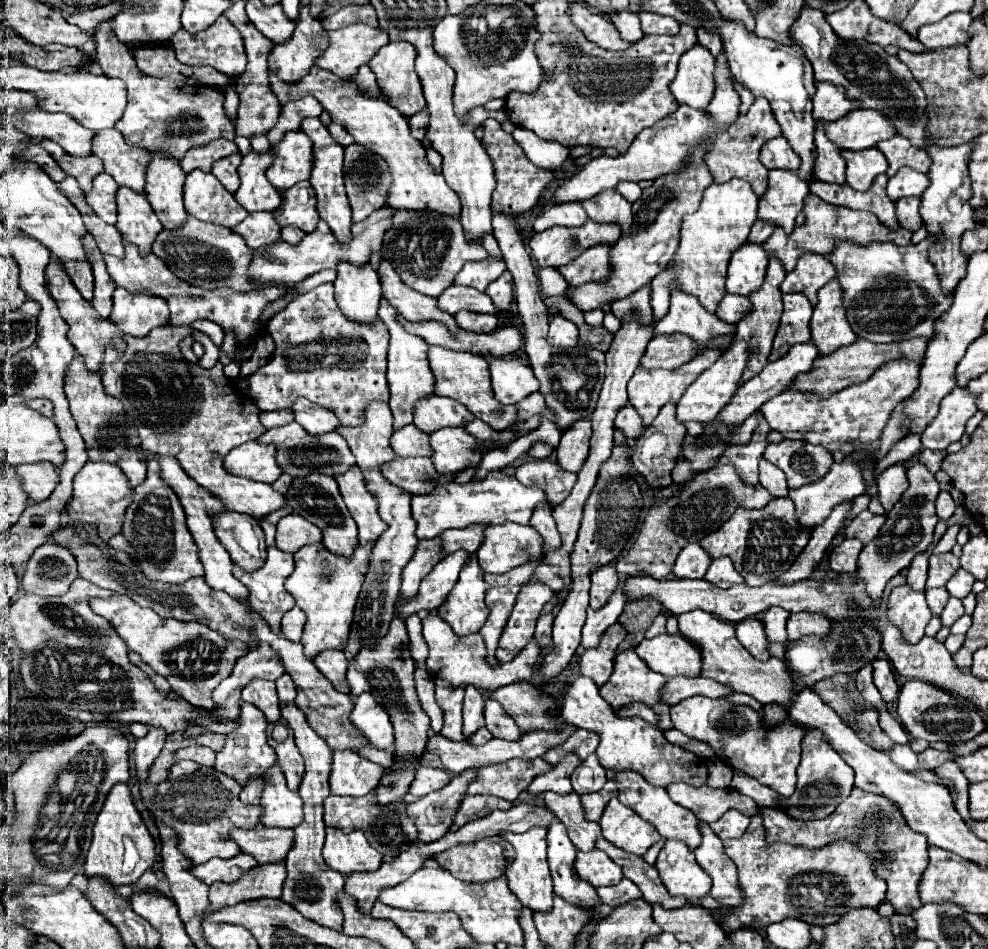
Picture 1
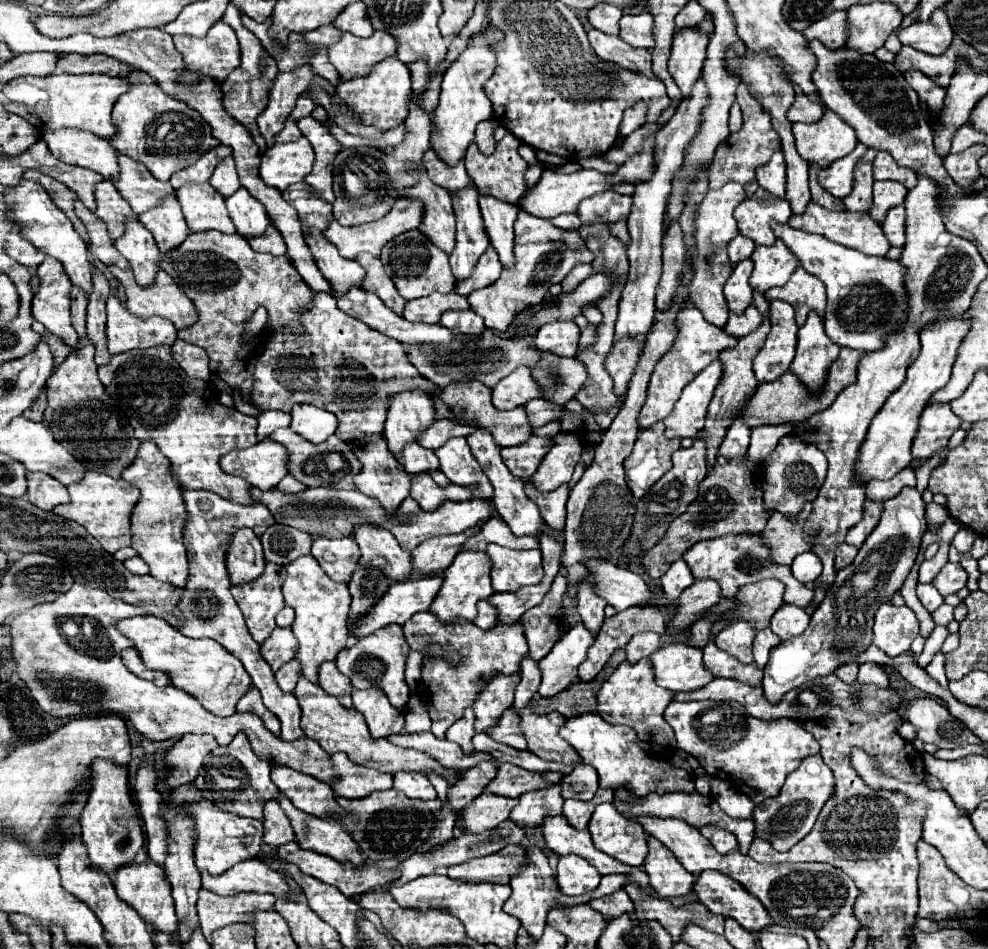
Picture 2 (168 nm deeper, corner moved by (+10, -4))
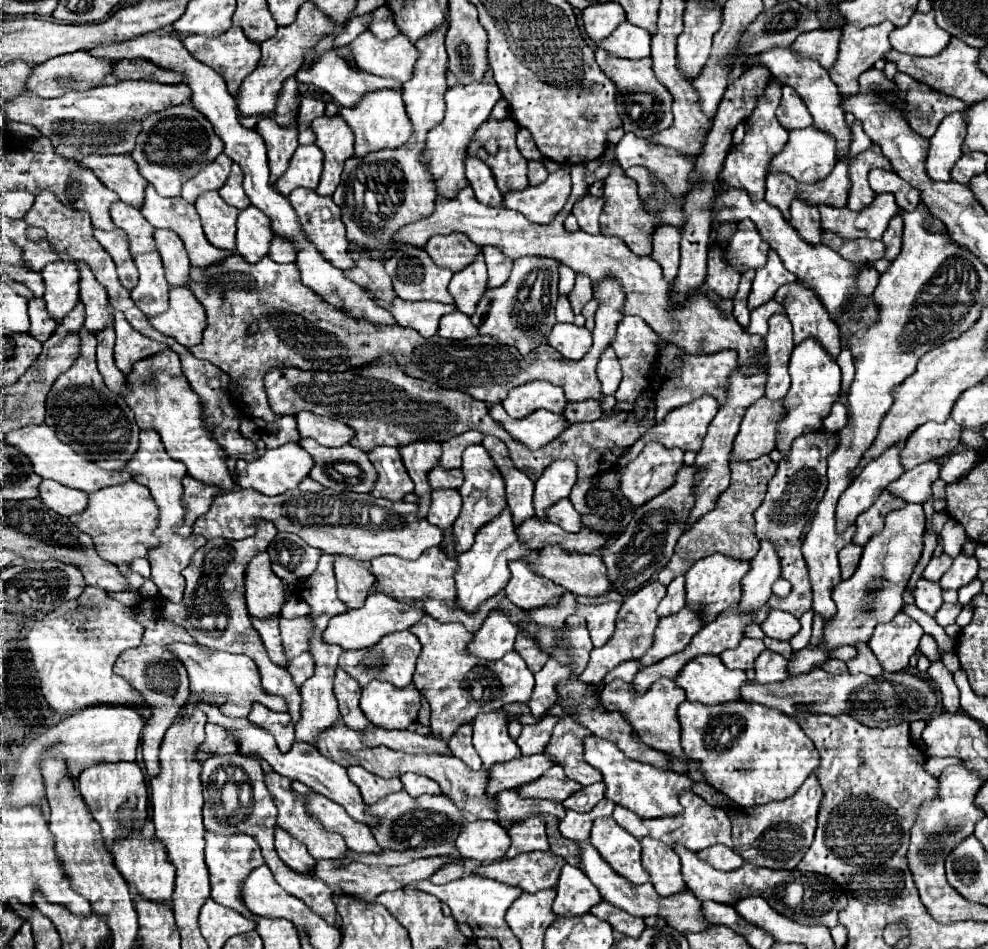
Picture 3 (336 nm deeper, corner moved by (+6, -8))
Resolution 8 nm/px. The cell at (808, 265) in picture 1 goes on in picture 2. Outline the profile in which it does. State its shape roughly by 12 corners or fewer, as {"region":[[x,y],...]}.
{"region":[[797,268],[785,286],[765,292],[795,308],[797,324],[807,314],[825,314],[825,284]]}

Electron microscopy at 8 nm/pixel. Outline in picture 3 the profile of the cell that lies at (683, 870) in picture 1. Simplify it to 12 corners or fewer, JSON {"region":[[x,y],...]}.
{"region":[[643,838],[643,868],[661,896],[685,890],[671,846]]}

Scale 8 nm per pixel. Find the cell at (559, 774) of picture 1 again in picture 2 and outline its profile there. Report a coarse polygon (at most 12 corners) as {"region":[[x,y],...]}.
{"region":[[561,784],[525,792],[511,812],[519,826],[541,826],[563,808]]}

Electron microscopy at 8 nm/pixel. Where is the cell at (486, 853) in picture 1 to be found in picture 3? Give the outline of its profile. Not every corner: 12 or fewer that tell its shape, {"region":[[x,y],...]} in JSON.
{"region":[[529,852],[473,872],[525,892],[555,888],[565,860]]}

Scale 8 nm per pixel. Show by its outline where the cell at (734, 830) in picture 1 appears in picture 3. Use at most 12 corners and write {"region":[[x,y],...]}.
{"region":[[723,844],[697,852],[701,860],[723,872],[743,864],[733,848]]}

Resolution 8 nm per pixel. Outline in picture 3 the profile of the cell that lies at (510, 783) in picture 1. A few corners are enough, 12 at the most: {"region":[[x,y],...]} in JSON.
{"region":[[555,764],[521,786],[523,798],[563,802],[583,786]]}

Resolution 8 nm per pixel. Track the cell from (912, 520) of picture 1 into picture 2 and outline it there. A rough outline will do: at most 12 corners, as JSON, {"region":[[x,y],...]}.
{"region":[[917,488],[877,528],[801,636],[773,648],[765,698],[855,662],[927,530]]}

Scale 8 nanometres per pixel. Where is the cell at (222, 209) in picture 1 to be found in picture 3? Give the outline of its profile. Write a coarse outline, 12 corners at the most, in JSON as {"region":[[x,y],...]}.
{"region":[[219,192],[201,194],[195,208],[207,240],[235,250],[239,210]]}

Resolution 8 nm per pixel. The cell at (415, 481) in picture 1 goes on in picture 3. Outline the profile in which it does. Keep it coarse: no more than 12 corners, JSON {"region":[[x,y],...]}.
{"region":[[433,490],[429,524],[445,528],[441,550],[453,554],[453,522],[461,512],[457,490]]}

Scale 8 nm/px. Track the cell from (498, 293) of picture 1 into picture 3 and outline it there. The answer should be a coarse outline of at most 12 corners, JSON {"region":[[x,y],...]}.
{"region":[[517,258],[471,322],[523,356],[547,344],[559,262]]}

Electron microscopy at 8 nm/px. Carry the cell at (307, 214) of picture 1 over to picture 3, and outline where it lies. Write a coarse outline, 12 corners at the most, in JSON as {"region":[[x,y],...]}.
{"region":[[297,188],[289,198],[305,238],[335,268],[351,268],[341,210]]}

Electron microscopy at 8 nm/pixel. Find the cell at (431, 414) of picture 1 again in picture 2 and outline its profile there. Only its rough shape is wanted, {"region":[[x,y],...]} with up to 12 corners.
{"region":[[449,418],[435,420],[417,436],[423,448],[435,450],[453,436],[469,436],[475,426]]}

